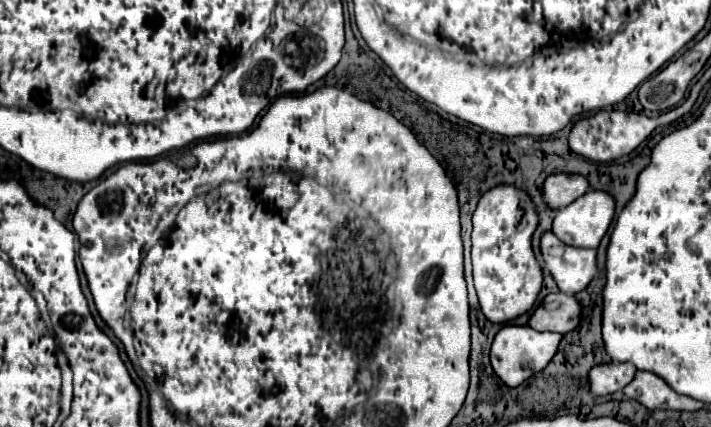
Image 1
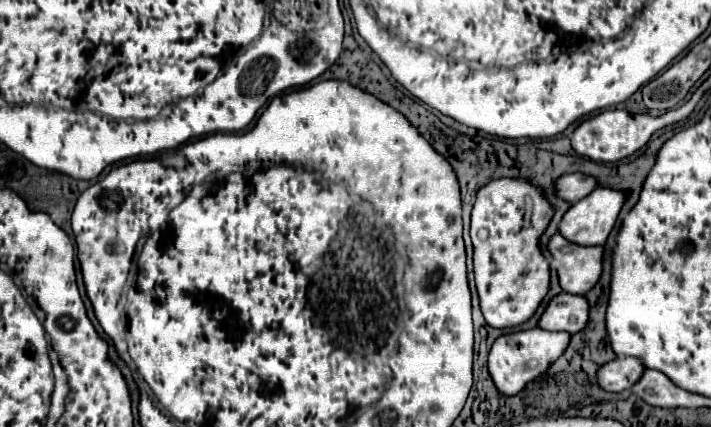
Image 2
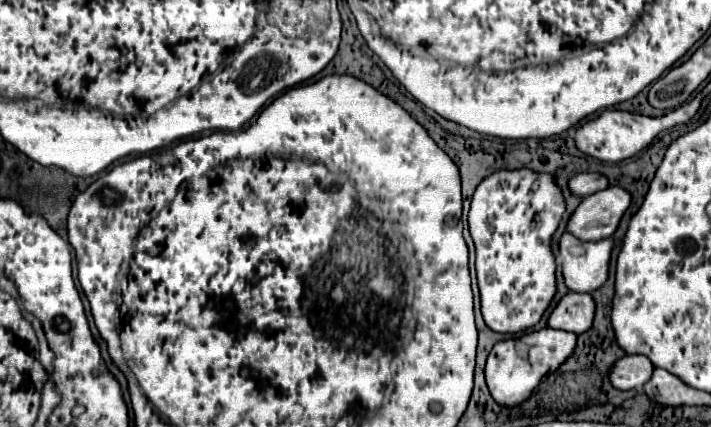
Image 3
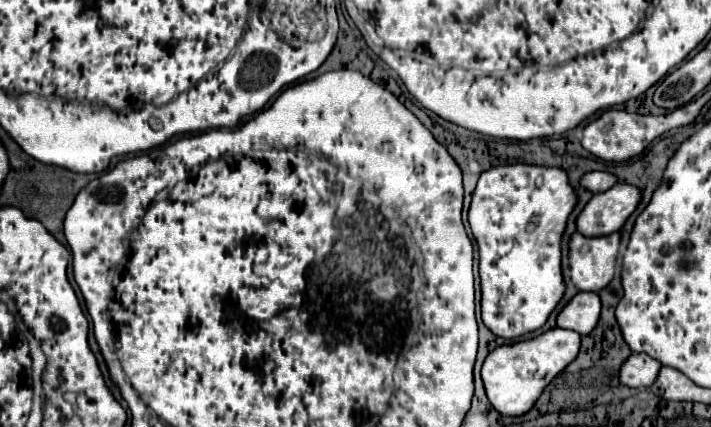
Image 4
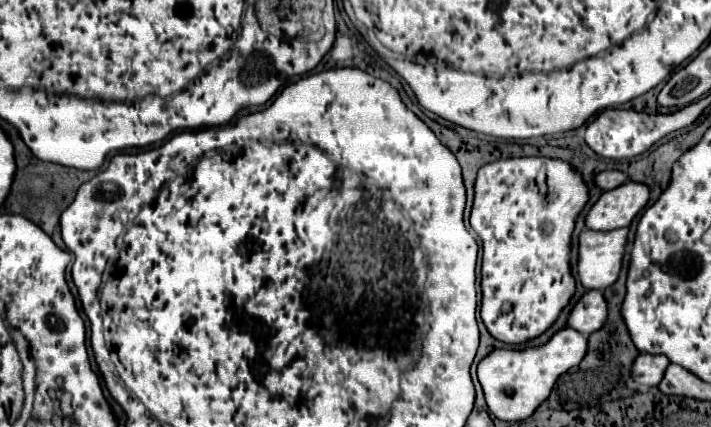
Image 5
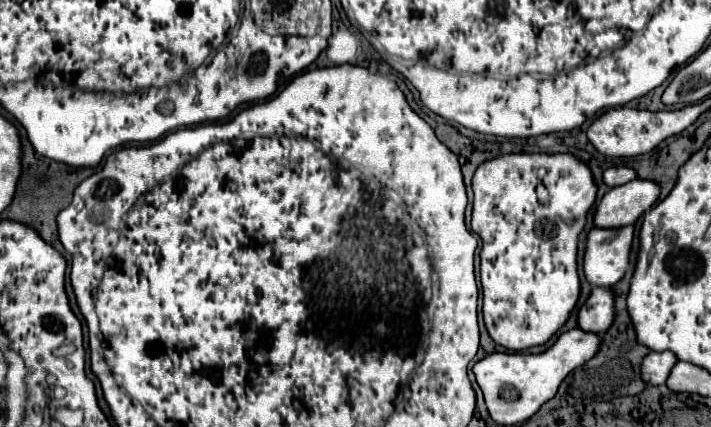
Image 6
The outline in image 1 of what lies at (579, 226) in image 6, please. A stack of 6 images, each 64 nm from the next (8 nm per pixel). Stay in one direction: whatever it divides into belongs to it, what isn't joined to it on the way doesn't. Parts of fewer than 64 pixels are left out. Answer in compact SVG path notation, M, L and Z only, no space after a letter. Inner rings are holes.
M500 184L480 196L472 222L474 286L482 314L494 324L508 324L534 306L544 282L542 266L532 250L532 234L540 222L534 202L524 190Z

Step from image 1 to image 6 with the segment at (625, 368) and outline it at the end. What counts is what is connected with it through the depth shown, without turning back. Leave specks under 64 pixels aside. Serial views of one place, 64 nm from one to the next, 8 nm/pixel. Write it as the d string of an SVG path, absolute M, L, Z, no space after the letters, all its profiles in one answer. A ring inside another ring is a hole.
M664 350L664 352L650 352L648 358L644 358L642 374L648 384L664 384L666 378L672 372L672 366L678 362L676 354Z

